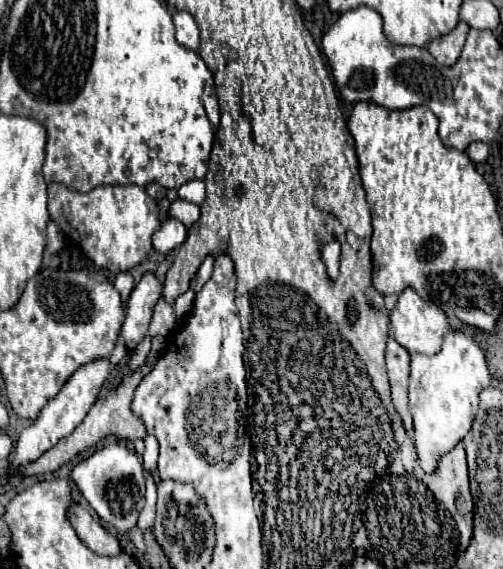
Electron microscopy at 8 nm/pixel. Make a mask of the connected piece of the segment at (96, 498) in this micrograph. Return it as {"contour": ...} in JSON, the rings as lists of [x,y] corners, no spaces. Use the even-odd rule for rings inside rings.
{"contour":[[[109,443],[95,451],[73,467],[71,479],[103,521],[111,523],[121,533],[135,527],[139,511],[145,505],[145,477],[141,459],[125,443]]]}

